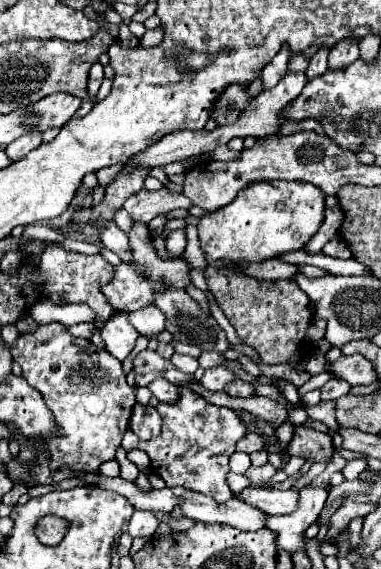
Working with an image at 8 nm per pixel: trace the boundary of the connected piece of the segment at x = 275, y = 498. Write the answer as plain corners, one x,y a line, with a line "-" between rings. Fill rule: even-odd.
249,487
237,497
245,503
251,503
251,505
263,509
267,515
287,515
287,513
293,513
299,505
297,491
277,491
277,489
269,491
269,489

